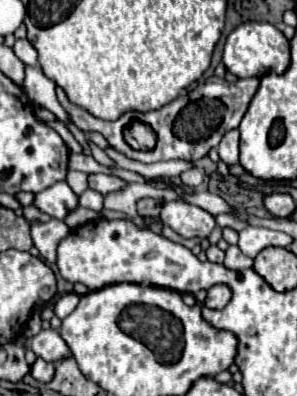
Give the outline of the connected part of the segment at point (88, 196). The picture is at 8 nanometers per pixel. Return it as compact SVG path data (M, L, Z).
M86 189L82 195L80 195L80 207L86 207L86 209L94 209L94 211L100 211L102 209L102 201L104 197L92 189Z

